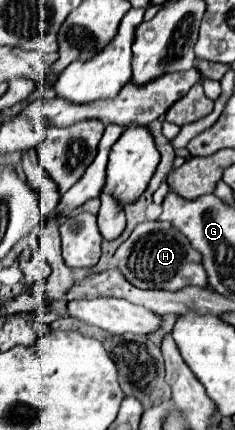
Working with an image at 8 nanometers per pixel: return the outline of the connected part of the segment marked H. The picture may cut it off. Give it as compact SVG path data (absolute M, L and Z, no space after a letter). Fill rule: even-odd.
M161 220L137 224L131 236L117 248L115 258L119 260L121 274L143 290L179 290L183 286L207 284L199 252L189 246L189 240L177 228Z

